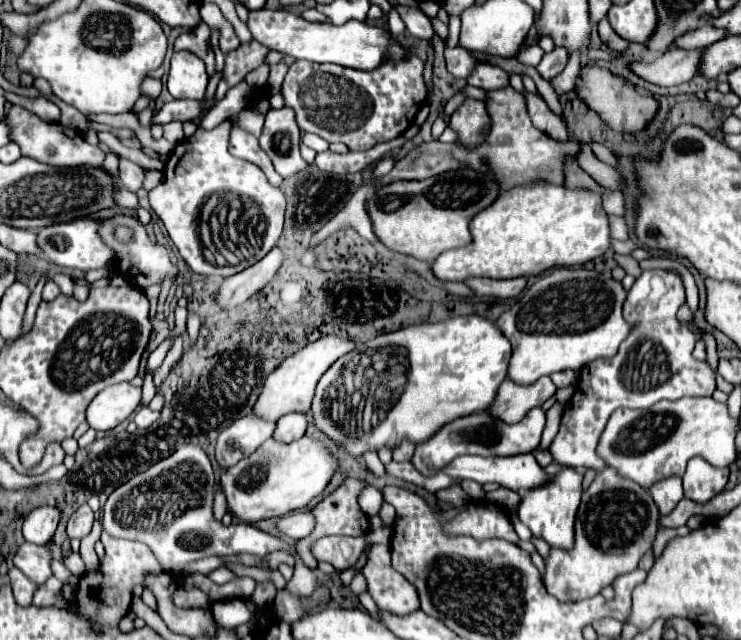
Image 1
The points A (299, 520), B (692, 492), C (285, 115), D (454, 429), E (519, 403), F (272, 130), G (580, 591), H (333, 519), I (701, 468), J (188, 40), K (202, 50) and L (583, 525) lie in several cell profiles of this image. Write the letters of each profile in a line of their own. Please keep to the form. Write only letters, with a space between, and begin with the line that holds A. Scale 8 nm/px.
A
B I
C F
D
E
G L
H
J K

